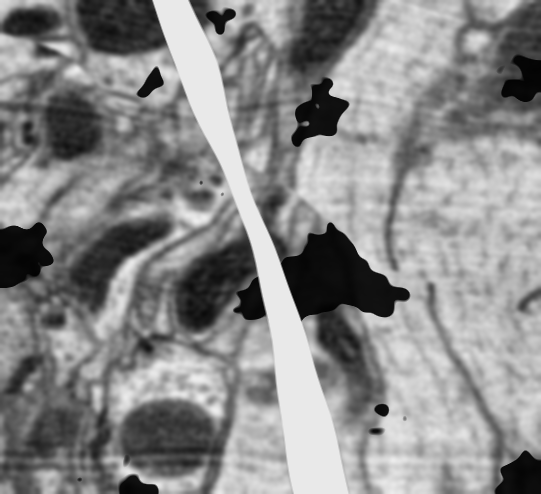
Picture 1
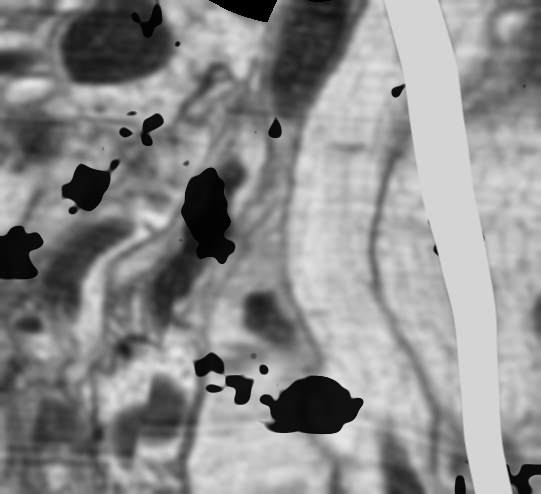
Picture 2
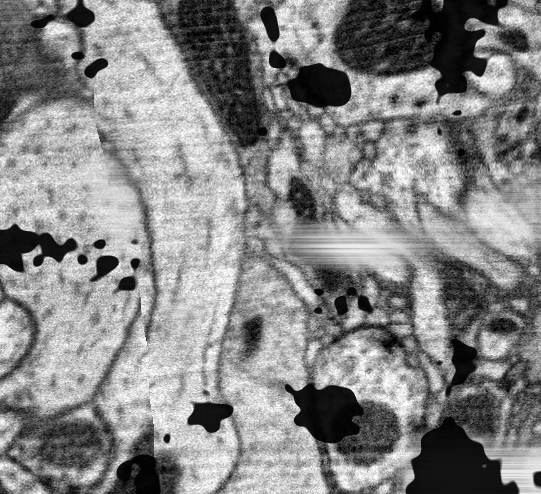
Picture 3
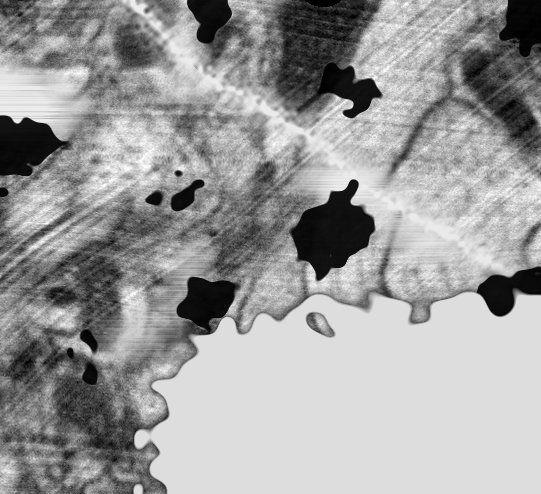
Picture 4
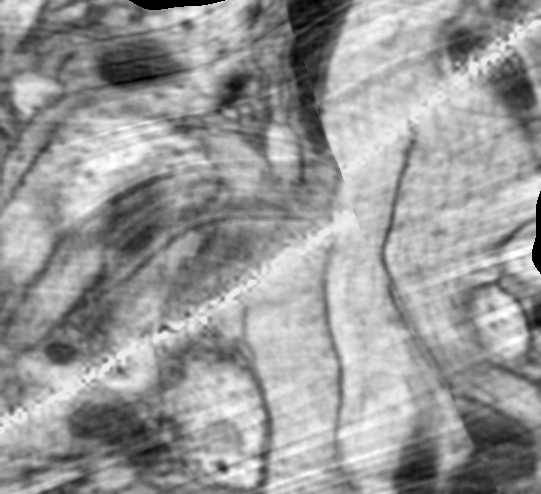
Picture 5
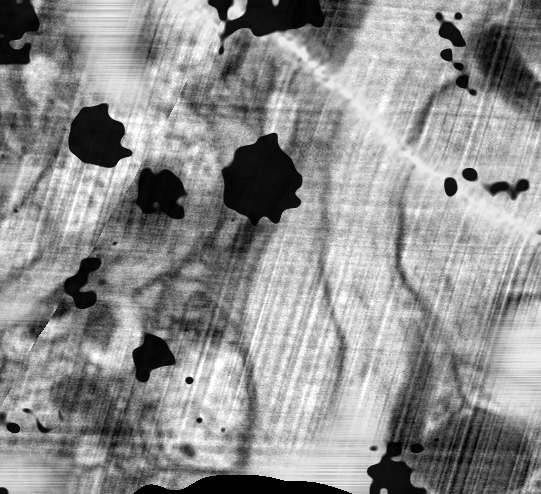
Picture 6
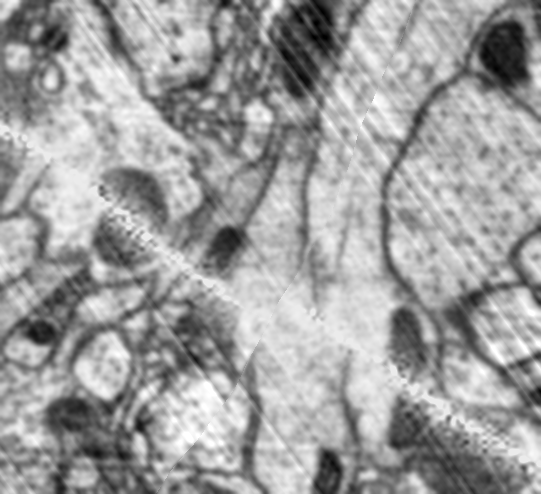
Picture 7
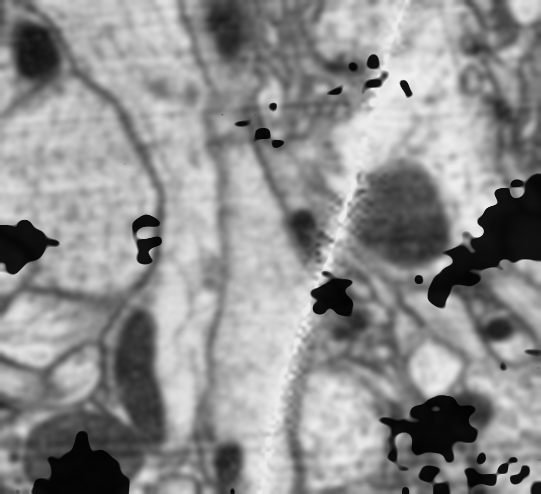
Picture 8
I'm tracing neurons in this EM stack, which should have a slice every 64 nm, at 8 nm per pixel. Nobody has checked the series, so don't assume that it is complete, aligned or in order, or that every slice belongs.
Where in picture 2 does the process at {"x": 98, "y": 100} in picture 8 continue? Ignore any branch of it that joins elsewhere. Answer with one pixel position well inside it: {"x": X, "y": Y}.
{"x": 493, "y": 233}

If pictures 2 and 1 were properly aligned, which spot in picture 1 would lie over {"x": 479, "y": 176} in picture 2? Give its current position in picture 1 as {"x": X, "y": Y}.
{"x": 462, "y": 180}

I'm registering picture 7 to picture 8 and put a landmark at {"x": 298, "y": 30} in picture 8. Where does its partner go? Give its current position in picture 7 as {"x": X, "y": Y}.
{"x": 232, "y": 48}

